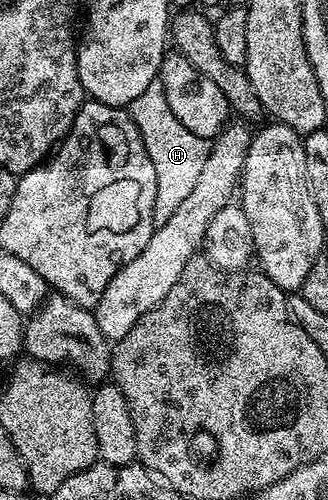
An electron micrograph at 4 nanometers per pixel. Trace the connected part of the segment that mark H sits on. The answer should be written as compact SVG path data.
M155 81L132 101L128 108L132 121L144 141L144 149L148 149L148 157L152 157L152 165L156 168L156 205L154 206L155 224L168 221L172 213L196 189L196 181L200 181L200 169L204 169L204 161L208 161L210 143L196 137L196 133L188 133L180 121L168 109L168 97L164 97L161 82Z

